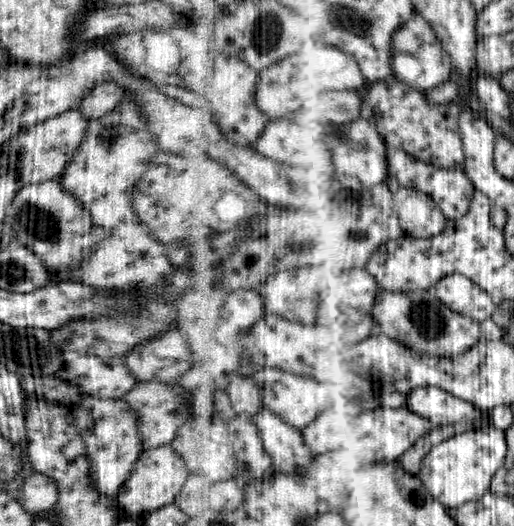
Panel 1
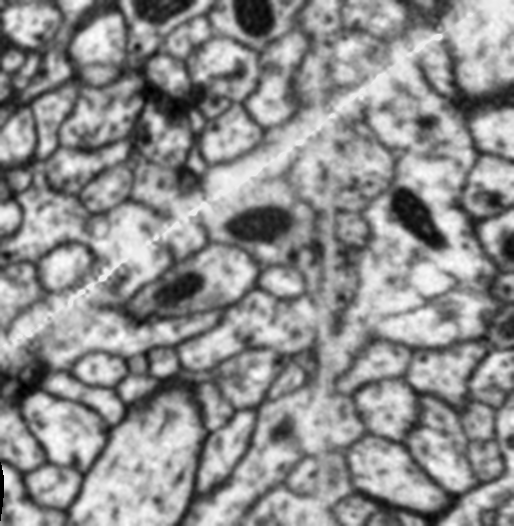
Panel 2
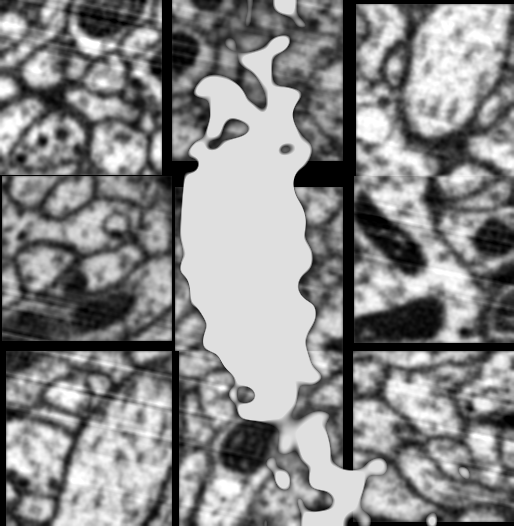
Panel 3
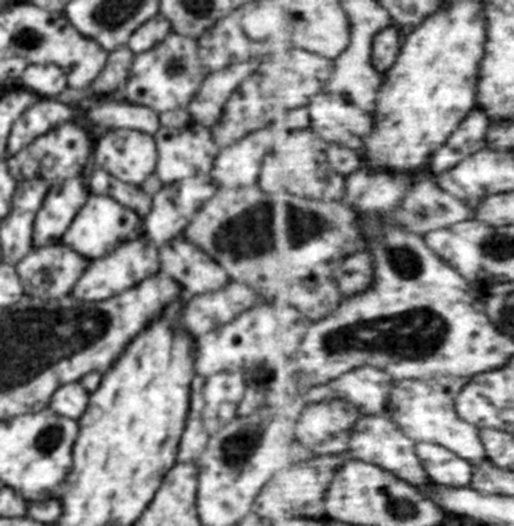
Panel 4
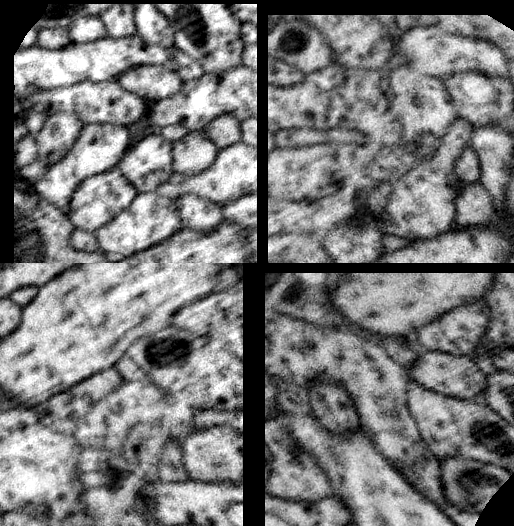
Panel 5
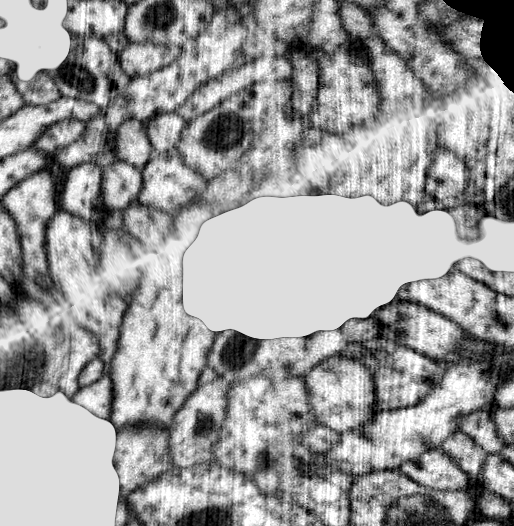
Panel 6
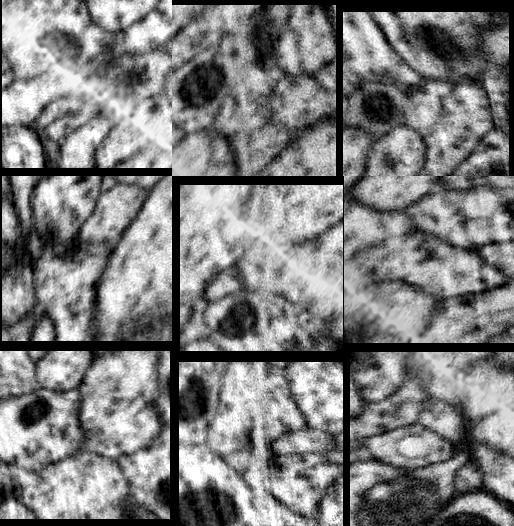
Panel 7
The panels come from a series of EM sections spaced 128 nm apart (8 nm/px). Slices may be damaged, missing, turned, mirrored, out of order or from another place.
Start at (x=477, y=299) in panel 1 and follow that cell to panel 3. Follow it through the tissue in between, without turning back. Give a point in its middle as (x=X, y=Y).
(x=40, y=266)

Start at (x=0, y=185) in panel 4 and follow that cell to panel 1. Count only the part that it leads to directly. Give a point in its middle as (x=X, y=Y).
(x=509, y=163)

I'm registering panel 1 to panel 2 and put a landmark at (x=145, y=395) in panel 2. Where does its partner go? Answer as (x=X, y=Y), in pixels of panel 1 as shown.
(x=386, y=431)

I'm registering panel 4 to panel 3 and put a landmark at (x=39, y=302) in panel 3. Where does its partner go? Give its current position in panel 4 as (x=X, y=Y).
(x=37, y=312)

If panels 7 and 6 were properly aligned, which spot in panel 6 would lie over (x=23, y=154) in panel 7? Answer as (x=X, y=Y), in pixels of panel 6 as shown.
(x=26, y=186)

